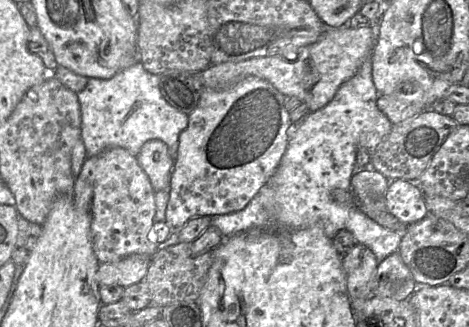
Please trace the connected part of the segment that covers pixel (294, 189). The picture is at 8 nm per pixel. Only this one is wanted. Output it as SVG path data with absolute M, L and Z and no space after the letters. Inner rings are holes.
M369 54L357 73L339 87L327 105L315 112L309 112L300 122L293 124L287 149L269 181L275 193L275 208L265 210L257 194L242 210L211 217L210 225L216 227L224 238L253 228L298 230L319 225L331 239L339 230L348 230L357 244L365 245L374 253L378 263L397 252L404 230L389 230L366 216L357 207L351 190L351 177L356 171L357 150L364 148L371 154L392 128L392 123L377 107L378 97L379 93L372 78L372 56Z

